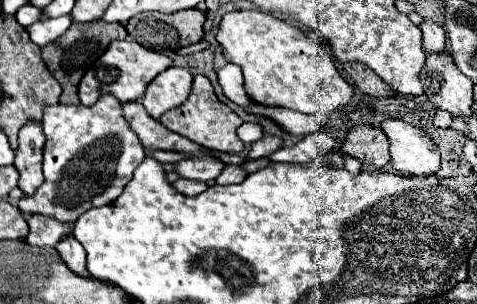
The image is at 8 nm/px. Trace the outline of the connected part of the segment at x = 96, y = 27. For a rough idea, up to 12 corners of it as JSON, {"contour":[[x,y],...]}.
{"contour":[[104,20],[70,26],[42,48],[62,86],[62,104],[80,104],[78,82],[116,38]]}

